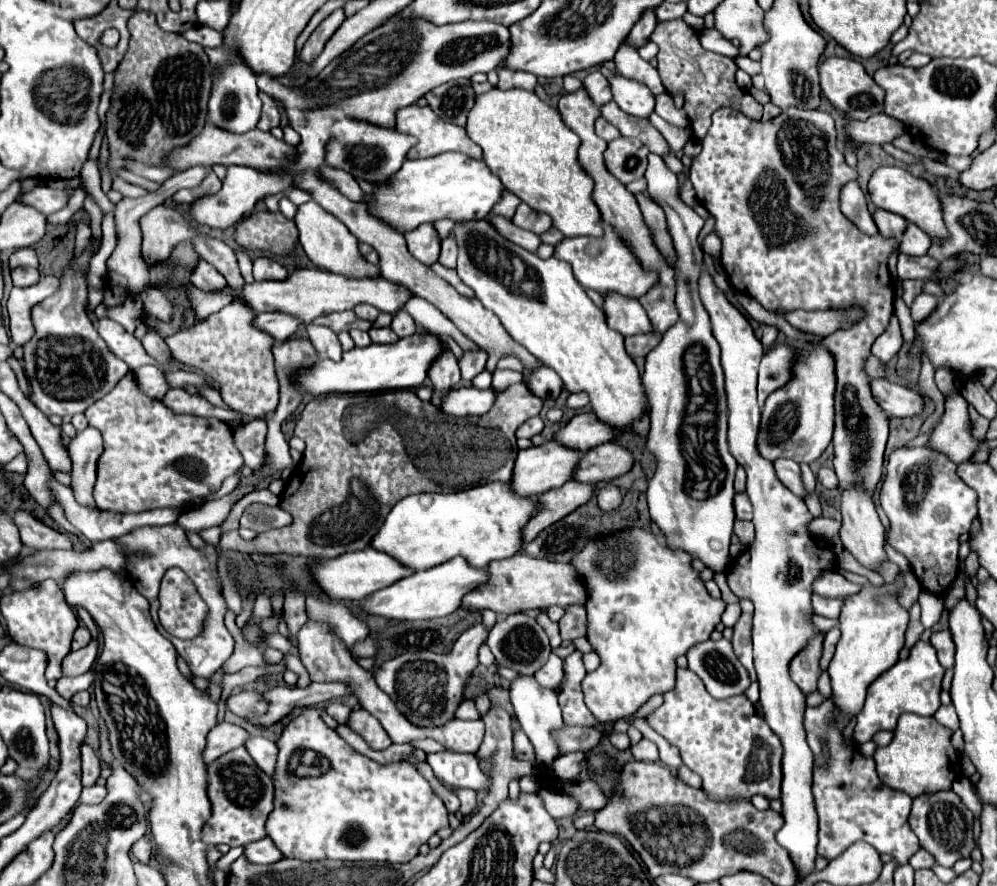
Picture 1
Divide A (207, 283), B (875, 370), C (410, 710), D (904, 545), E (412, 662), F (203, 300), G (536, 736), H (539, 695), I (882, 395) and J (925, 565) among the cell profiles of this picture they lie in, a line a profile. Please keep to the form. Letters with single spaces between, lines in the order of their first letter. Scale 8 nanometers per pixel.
A
B
C E
D J
F
G H
I

